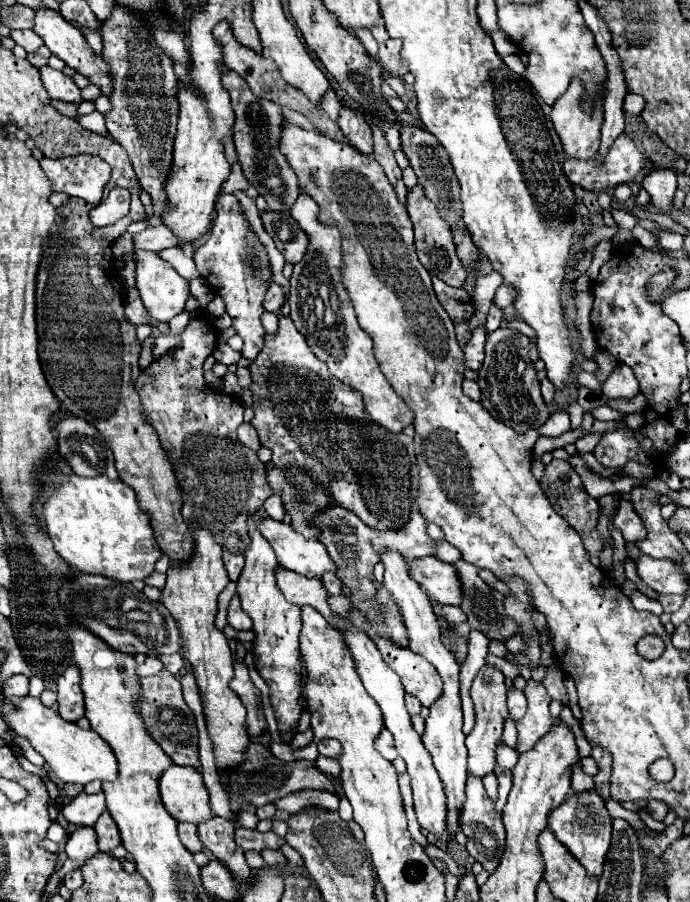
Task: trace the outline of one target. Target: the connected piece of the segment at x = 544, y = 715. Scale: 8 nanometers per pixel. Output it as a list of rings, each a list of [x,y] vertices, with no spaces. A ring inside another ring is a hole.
[[[528,680],[526,688],[524,688],[524,694],[528,698],[528,710],[526,710],[524,718],[520,718],[516,722],[516,728],[518,728],[516,750],[520,754],[534,748],[534,744],[542,736],[546,736],[554,726],[554,718],[548,712],[548,704],[552,702],[552,698],[546,692],[544,684],[536,682],[536,680]]]

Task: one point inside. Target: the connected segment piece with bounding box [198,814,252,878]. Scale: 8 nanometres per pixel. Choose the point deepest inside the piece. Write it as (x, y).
(217, 834)

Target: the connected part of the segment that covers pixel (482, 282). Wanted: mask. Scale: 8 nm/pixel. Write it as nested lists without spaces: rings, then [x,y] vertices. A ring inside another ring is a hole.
[[[490,272],[488,276],[482,276],[478,278],[476,282],[476,292],[474,292],[474,306],[476,306],[476,312],[470,320],[470,328],[464,336],[464,340],[460,342],[460,346],[464,348],[466,342],[470,340],[472,332],[476,328],[484,328],[486,324],[486,316],[488,316],[488,310],[490,310],[490,304],[492,304],[492,298],[494,298],[494,292],[496,288],[502,284],[502,276],[498,276],[498,272]]]

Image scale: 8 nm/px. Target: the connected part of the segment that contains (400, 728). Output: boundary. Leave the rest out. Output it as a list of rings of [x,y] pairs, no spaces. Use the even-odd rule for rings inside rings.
[[[340,628],[340,632],[344,634],[346,644],[348,644],[352,656],[354,656],[356,670],[358,670],[358,676],[360,676],[366,692],[376,700],[376,704],[382,710],[384,728],[392,732],[394,742],[396,742],[396,750],[404,758],[404,762],[408,766],[410,784],[412,784],[412,792],[414,792],[414,810],[416,810],[418,824],[422,828],[426,828],[428,832],[440,836],[446,830],[446,796],[444,796],[444,786],[442,786],[442,782],[438,778],[436,768],[432,766],[430,752],[426,752],[426,748],[424,748],[424,744],[420,740],[420,734],[414,730],[414,726],[410,722],[410,714],[408,714],[406,704],[404,704],[406,692],[402,688],[400,676],[382,660],[382,654],[378,652],[376,644],[372,644],[372,640],[362,630],[358,630],[358,628],[342,630]],[[350,632],[356,632],[356,634],[350,634]]]

